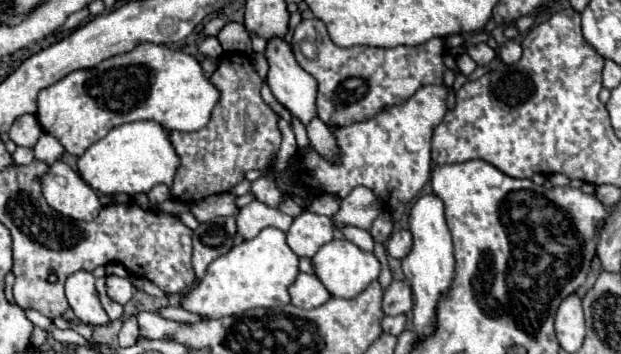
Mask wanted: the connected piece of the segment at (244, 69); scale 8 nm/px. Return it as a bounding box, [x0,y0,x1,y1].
[168,54,282,204]

